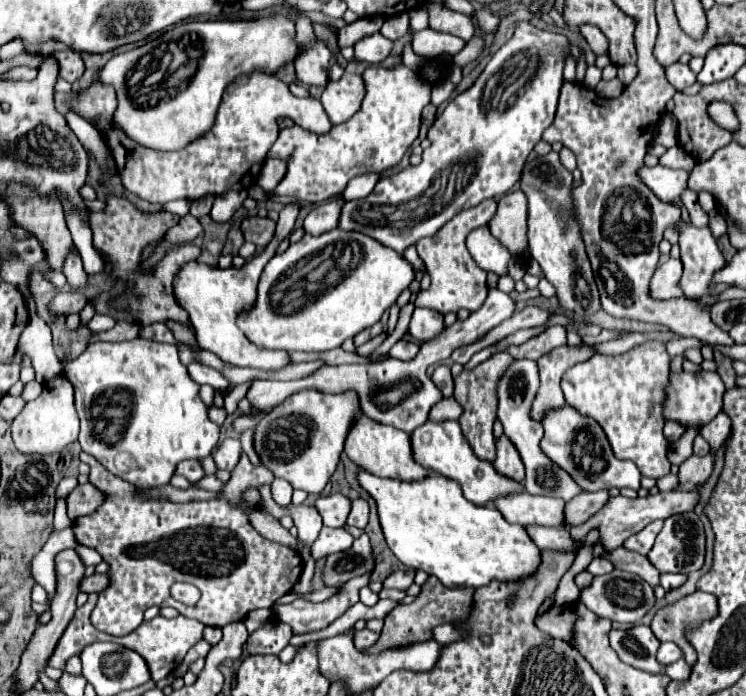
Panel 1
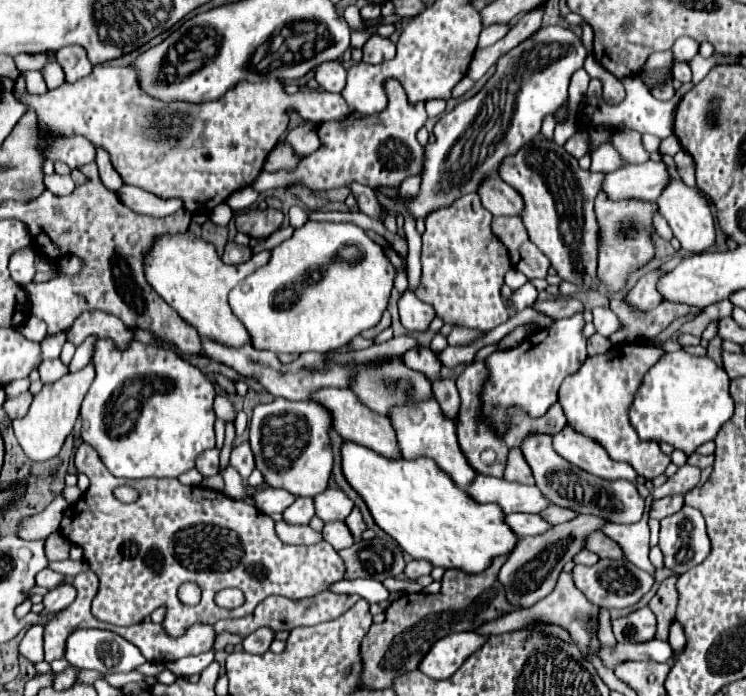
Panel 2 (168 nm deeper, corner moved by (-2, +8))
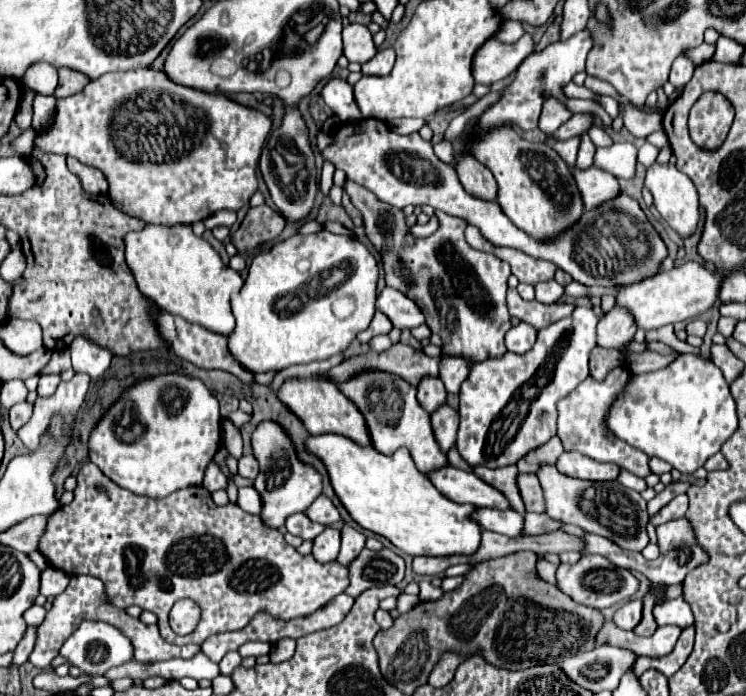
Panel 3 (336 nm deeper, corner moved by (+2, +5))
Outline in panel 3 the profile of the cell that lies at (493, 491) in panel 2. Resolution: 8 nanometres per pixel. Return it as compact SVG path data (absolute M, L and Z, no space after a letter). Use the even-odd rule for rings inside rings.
M450 463L430 471L428 479L442 495L446 495L456 503L470 503L474 507L510 509L510 505L506 503L506 497L500 491L496 491L494 487L478 479L474 473L460 471Z

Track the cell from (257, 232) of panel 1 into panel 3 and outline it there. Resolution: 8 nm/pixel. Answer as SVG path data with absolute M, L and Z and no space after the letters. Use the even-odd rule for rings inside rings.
M268 205L250 207L238 231L232 233L232 245L240 253L244 253L266 241L276 239L282 233L282 229L284 229L284 219L278 211L270 209Z

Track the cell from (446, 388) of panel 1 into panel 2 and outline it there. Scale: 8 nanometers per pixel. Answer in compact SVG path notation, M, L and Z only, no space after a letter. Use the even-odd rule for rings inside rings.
M438 378L434 380L432 390L434 390L434 398L442 406L442 412L446 412L446 416L450 418L456 418L460 410L460 396L458 396L456 382L452 378Z

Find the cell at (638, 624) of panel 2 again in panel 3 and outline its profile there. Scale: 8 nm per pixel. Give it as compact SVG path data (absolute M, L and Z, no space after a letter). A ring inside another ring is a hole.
M632 599L614 613L614 623L626 631L632 631L640 623L640 619L642 619L642 599Z

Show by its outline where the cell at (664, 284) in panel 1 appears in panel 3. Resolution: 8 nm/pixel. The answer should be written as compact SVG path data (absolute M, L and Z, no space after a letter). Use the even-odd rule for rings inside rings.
M614 307L598 323L598 345L604 349L620 351L634 341L634 333L634 319L630 319L626 311L618 311L618 307Z

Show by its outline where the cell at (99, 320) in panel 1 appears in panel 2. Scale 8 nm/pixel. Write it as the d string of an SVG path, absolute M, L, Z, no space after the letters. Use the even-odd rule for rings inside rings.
M100 310L80 314L72 328L66 332L68 340L74 342L76 346L90 334L96 334L98 338L112 338L120 348L124 348L132 340L132 330L124 326L120 318Z

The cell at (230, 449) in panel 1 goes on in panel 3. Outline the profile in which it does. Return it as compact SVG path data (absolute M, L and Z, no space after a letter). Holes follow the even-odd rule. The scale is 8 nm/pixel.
M244 455L244 457L238 461L238 475L254 481L256 475L258 475L258 471L260 471L260 465L258 465L258 461L256 461L254 455Z

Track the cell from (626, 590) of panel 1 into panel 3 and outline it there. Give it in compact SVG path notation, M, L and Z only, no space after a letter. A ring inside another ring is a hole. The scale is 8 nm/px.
M582 555L574 565L568 565L568 563L558 565L556 587L568 597L572 597L576 603L582 603L594 609L604 609L630 599L638 589L638 579L628 569L612 565L602 555Z

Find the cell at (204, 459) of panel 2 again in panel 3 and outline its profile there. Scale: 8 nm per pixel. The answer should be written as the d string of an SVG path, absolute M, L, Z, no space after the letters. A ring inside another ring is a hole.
M210 463L210 467L206 469L204 487L208 491L216 491L216 489L226 489L228 487L228 479L226 479L226 475L220 471L220 467L216 463Z

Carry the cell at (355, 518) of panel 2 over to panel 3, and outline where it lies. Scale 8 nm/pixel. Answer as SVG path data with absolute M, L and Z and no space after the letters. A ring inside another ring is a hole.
M344 525L344 529L342 529L342 549L340 549L336 561L340 565L348 567L360 555L360 551L364 549L364 539L366 537L360 531L352 529L350 525Z

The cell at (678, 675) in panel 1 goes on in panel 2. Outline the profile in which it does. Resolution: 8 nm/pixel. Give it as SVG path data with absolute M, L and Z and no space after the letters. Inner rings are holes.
M674 622L670 626L670 646L674 648L674 652L680 652L684 650L684 632L682 632L682 626L678 622Z

